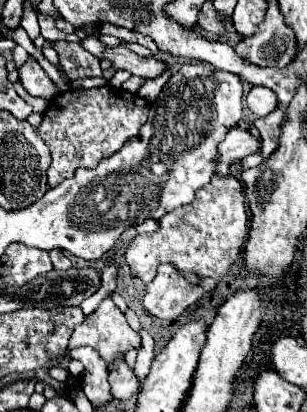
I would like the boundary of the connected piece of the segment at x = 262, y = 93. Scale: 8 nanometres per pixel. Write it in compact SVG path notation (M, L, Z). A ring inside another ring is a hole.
M254 85L250 89L250 95L246 97L248 109L256 115L256 117L266 117L270 111L274 111L274 105L278 105L278 99L274 95L274 91L262 87L262 85Z

